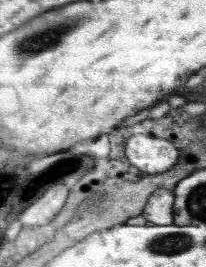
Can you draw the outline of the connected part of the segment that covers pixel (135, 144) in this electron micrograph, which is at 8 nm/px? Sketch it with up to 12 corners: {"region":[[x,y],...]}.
{"region":[[150,134],[128,138],[125,156],[148,174],[166,172],[179,150]]}

